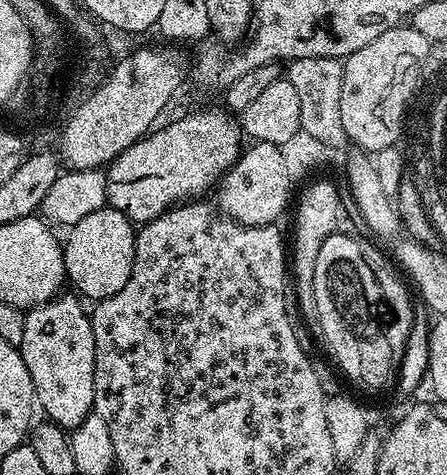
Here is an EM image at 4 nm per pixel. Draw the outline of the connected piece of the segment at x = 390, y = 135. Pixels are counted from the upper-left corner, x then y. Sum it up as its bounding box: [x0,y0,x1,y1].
[341,26,431,154]

